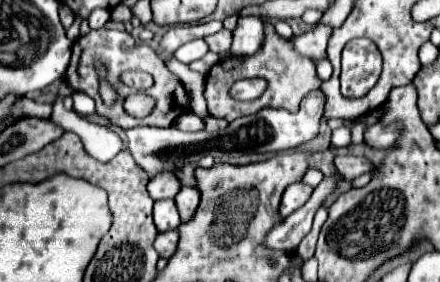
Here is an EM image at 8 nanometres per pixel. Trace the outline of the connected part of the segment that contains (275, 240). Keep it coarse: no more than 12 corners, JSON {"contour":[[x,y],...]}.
{"contour":[[311,199],[275,225],[265,239],[271,249],[295,251],[309,233],[323,199]]}

